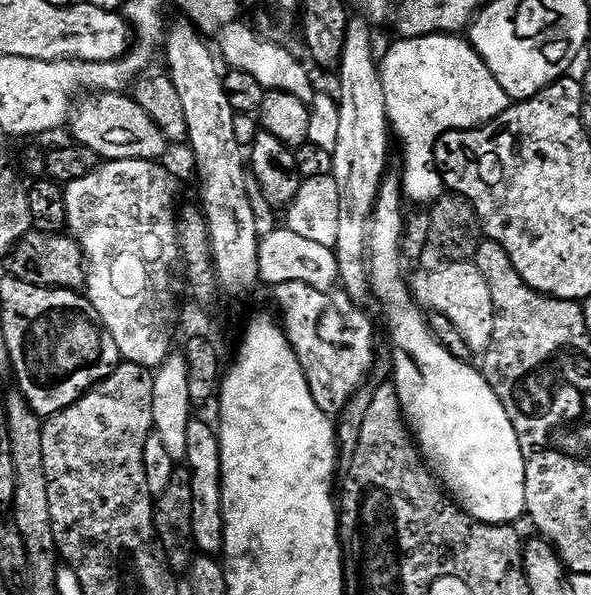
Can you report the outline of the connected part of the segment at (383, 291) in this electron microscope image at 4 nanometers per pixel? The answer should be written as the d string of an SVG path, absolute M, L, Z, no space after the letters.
M388 175L383 178L383 182L381 183L381 187L379 188L379 194L377 195L377 203L375 204L375 210L373 211L373 215L371 216L371 240L369 242L369 268L371 270L371 292L373 294L374 300L379 300L381 304L383 304L383 313L385 316L387 316L387 329L389 332L391 332L391 342L389 342L389 348L391 351L391 359L393 362L393 384L395 386L395 390L397 391L397 395L399 396L399 402L401 403L401 407L403 408L403 416L406 417L408 426L414 436L416 445L419 446L420 453L423 454L423 459L427 463L427 468L431 470L432 473L435 474L436 478L446 488L449 490L450 496L453 498L456 505L459 506L459 508L465 510L473 518L475 521L484 521L485 523L489 523L490 525L509 525L515 522L518 522L518 517L521 518L526 514L527 511L527 504L525 503L525 459L521 455L521 447L519 446L519 440L517 439L517 431L513 431L513 423L509 423L509 415L505 411L505 407L501 403L501 399L497 399L497 395L494 393L494 391L491 390L489 387L489 383L483 378L482 372L478 368L474 369L474 364L468 363L466 361L458 361L457 359L453 359L453 355L449 355L449 351L445 351L445 347L443 344L438 341L438 339L435 337L434 333L431 332L431 327L429 324L429 317L428 314L425 312L422 313L421 310L419 310L419 305L417 302L415 302L415 297L413 294L411 294L411 285L409 282L407 282L407 268L409 268L409 262L403 252L403 223L405 220L405 208L403 209L403 205L405 206L405 198L403 195L403 183L402 180L398 176L394 175Z

